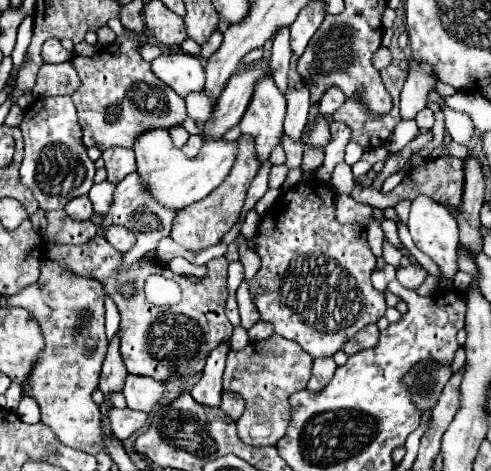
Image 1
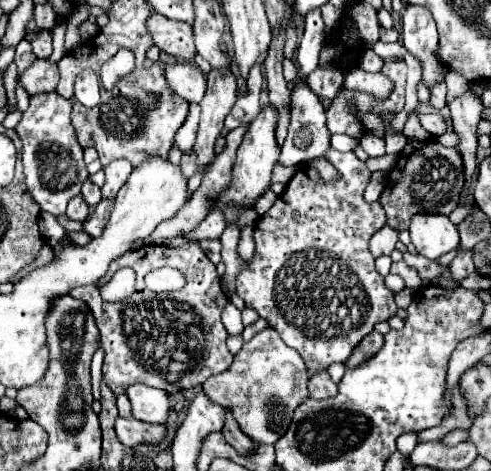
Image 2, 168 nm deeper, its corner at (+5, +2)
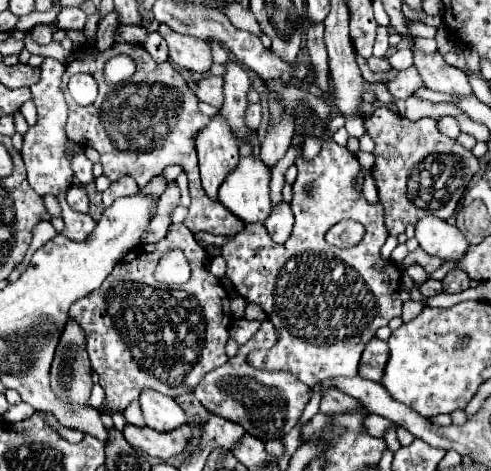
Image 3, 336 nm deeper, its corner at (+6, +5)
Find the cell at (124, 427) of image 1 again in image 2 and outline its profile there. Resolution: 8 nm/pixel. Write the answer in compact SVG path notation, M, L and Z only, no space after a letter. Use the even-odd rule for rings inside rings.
M118 417L116 435L128 447L140 445L140 443L158 445L166 437L166 425L152 425L152 423L142 423L138 419Z

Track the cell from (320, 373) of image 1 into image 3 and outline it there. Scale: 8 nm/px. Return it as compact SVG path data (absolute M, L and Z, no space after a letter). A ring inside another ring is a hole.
M329 388L323 396L321 396L321 412L325 414L337 414L337 412L345 412L345 410L355 410L357 408L357 400L347 396L345 392L337 390L337 388Z

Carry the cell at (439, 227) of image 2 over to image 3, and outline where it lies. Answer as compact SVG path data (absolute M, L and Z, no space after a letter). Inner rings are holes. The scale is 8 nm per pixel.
M425 216L415 224L415 238L427 254L445 260L457 260L469 248L461 230L437 216Z

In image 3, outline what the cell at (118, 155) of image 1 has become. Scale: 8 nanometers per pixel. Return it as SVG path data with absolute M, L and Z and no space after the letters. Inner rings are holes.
M121 176L119 180L115 180L115 182L103 192L103 204L105 204L105 206L111 206L115 198L129 196L129 194L135 194L135 192L139 192L137 182L135 182L131 176Z

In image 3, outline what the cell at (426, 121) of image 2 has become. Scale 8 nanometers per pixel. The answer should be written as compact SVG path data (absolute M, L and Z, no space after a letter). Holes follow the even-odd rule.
M443 116L443 118L439 118L439 120L437 120L437 128L441 130L441 134L445 134L445 136L449 136L449 138L457 138L459 132L461 132L457 120L451 118L451 116Z

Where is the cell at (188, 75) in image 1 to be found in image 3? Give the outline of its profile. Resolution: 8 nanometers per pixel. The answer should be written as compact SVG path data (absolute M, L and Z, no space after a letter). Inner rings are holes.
M213 76L213 78L203 78L197 82L197 90L195 96L201 102L207 102L215 108L219 108L223 104L223 90L221 90L221 78Z

